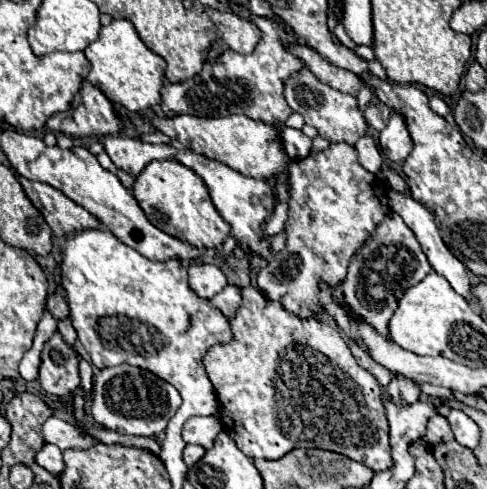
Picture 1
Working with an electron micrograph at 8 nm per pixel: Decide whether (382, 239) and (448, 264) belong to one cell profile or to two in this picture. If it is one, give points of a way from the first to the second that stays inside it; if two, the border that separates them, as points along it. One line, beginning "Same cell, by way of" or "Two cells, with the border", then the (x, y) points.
Two cells, with the border (390, 211), (396, 212), (401, 216), (405, 224), (413, 231), (425, 256), (427, 256), (429, 264), (432, 266), (432, 271)

